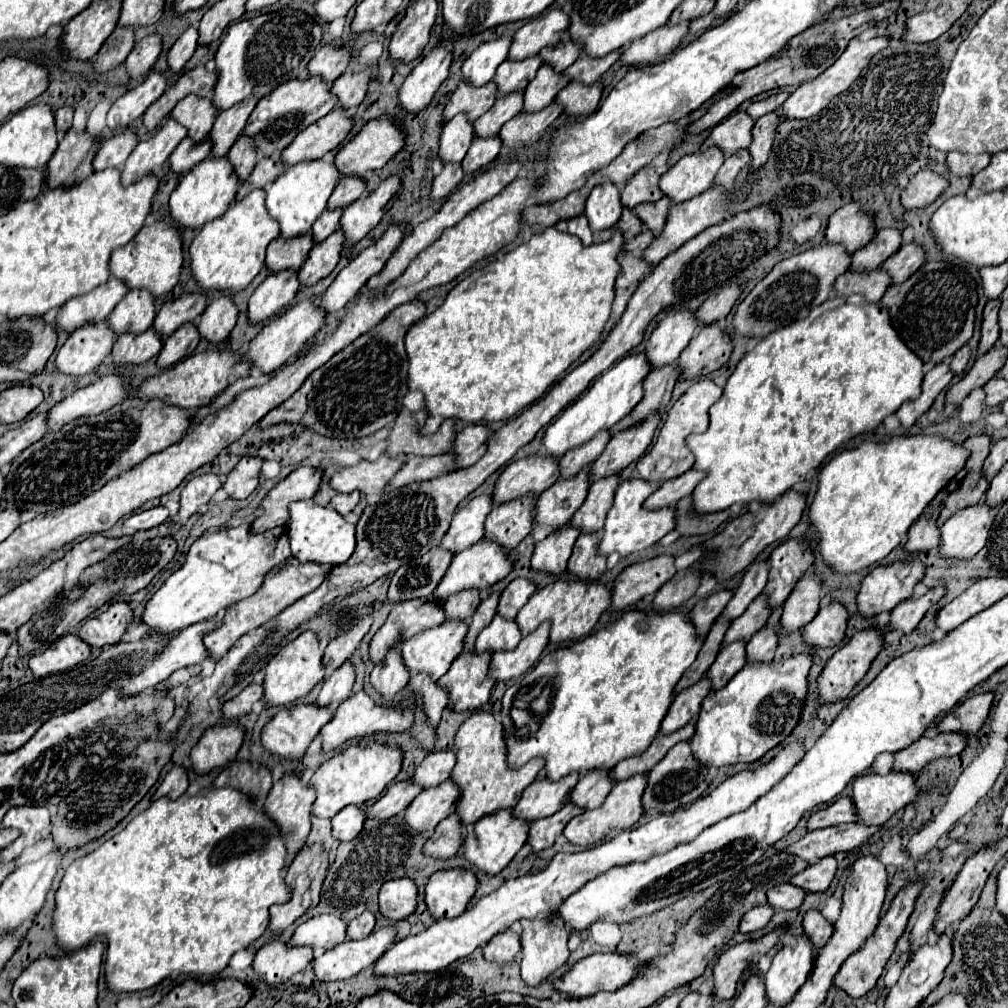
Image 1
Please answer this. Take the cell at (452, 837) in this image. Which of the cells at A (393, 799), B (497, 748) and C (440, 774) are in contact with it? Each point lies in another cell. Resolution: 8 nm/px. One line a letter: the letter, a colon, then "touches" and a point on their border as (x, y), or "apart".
A: apart
B: touches (459, 819)
C: apart

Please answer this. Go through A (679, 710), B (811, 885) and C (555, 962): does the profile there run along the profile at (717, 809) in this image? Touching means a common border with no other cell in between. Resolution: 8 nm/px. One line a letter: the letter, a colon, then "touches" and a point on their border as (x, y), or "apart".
A: apart
B: apart
C: touches (536, 918)

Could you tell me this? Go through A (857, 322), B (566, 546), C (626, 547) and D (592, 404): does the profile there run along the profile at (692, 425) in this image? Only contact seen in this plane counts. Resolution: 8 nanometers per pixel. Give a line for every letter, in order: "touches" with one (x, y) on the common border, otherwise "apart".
A: touches (703, 431)
B: apart
C: touches (649, 481)
D: apart

